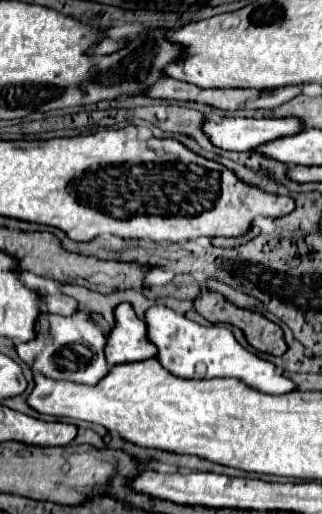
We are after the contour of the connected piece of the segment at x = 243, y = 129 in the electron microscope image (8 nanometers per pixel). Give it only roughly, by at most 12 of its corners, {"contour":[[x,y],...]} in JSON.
{"contour":[[206,119],[216,147],[248,151],[304,125],[282,119]]}

